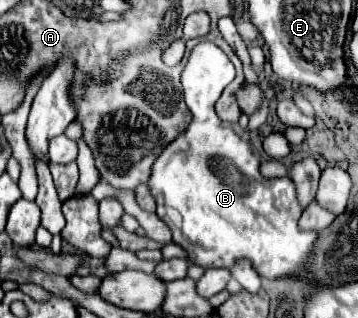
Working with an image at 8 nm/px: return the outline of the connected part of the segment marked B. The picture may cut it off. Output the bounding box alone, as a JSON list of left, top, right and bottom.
[149,42,317,280]

